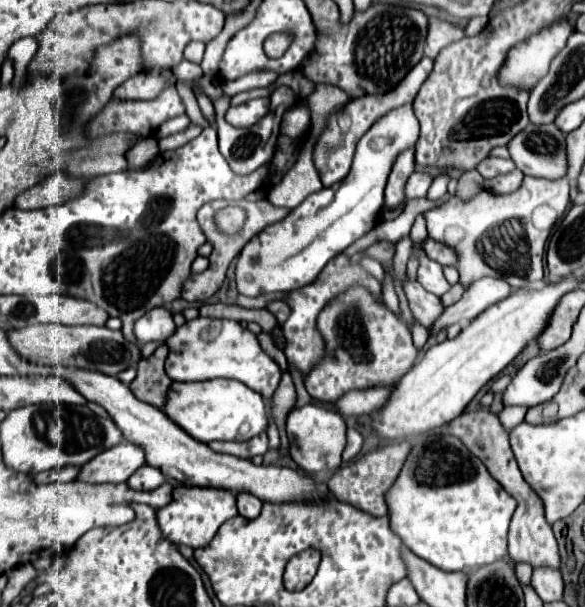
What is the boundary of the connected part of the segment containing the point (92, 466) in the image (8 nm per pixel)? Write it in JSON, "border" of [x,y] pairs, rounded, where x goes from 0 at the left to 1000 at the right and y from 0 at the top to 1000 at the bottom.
{"border":[[[210,723],[197,736],[145,763],[135,789],[149,796],[207,796],[217,792],[241,766],[248,766],[248,743],[238,733]]]}

